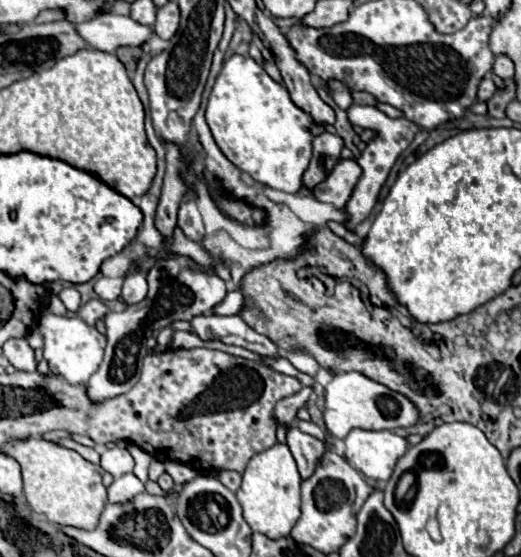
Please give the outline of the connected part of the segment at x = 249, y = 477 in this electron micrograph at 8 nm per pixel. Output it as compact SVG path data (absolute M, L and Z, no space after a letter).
M276 443L268 451L254 455L242 475L242 485L236 491L236 497L244 509L244 519L252 527L270 539L280 539L290 535L292 527L300 519L300 475L296 461L288 451L286 443Z

